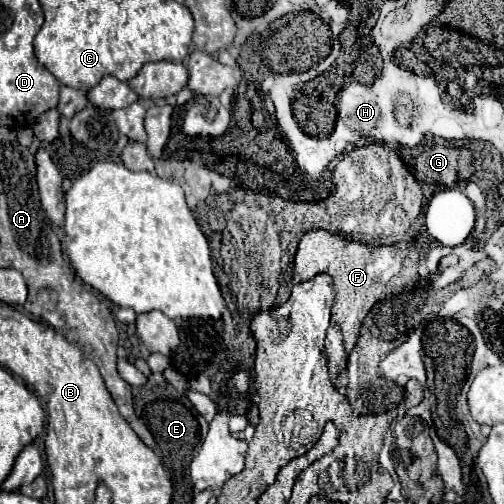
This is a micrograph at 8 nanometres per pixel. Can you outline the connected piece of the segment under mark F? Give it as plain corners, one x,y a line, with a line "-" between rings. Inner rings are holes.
422,207
420,215
416,217
416,221
412,223
412,227
408,231
406,241
402,241
398,245
368,247
364,243
354,243
350,239
344,239
340,235
332,235
332,233
322,231
322,229
308,231
298,243
298,251
296,251
296,259
294,259
293,284
308,281
318,273
328,273
334,279
336,299
334,299
328,335
326,335
326,357
328,357
330,379
338,377
336,385
339,392
345,397
348,383
350,383
348,356
350,357
349,353
352,353
352,349
358,341
360,325
362,325
364,317
368,315
368,311
372,309
374,303
378,303
380,299
386,299
394,293
392,291
392,279
394,277
442,277
440,271
438,271
440,261
452,249
440,245
428,233
424,217
426,215
424,215
424,207
-
416,261
420,261
422,267
-
410,263
412,263
412,267
410,267
-
336,325
340,329
336,329

